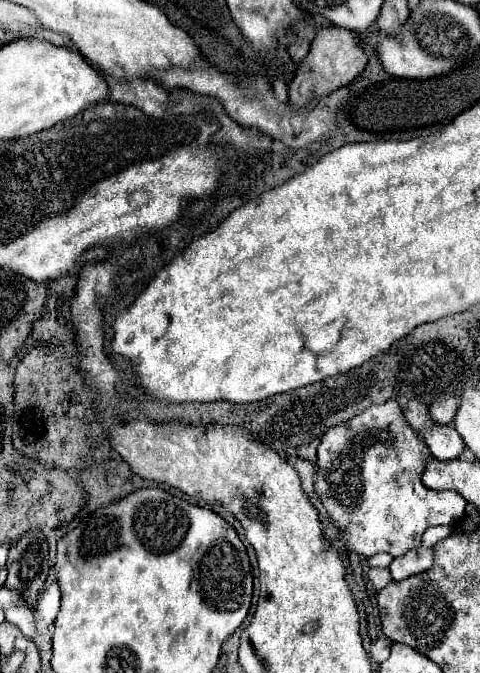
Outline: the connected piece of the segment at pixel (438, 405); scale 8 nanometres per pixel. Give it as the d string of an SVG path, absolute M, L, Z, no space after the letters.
M447 397L447 399L435 401L431 405L431 419L437 421L437 423L441 423L441 425L447 425L449 421L455 419L459 403L461 403L459 397Z

